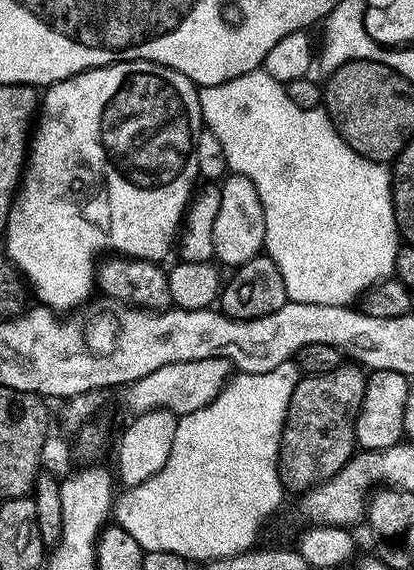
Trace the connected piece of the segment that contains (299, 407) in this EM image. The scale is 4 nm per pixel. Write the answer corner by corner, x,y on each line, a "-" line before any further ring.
342,365
326,375
305,375
298,382
289,402
289,411
285,414
281,448
277,451
277,472
286,488
294,487
297,493
304,493
320,483
326,483
332,475
338,475
343,465
347,465
347,461
355,454
353,425
357,422
357,412
365,400
367,382
366,372
360,366
357,367

